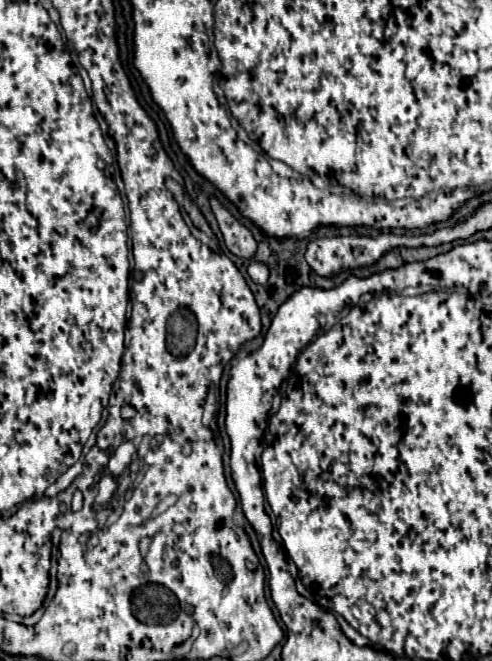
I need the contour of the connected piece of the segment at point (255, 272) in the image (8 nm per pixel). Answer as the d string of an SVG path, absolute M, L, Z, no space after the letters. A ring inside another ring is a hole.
M251 261L248 265L247 273L253 279L253 283L265 283L269 279L269 267L265 267L265 263Z

